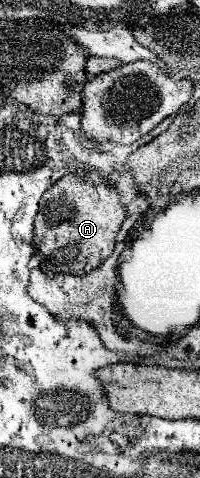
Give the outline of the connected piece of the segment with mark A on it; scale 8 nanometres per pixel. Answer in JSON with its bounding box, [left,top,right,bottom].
[34,172,126,276]

